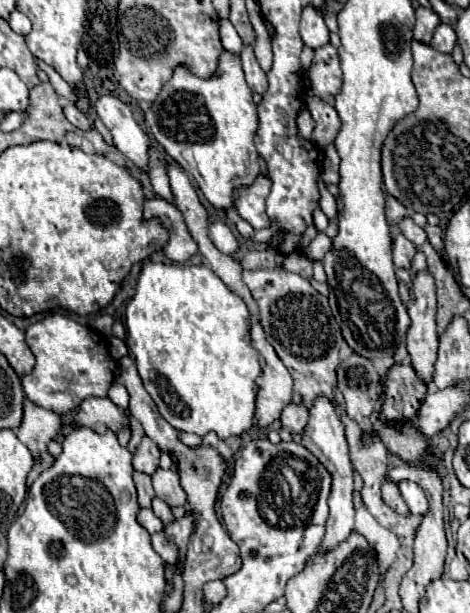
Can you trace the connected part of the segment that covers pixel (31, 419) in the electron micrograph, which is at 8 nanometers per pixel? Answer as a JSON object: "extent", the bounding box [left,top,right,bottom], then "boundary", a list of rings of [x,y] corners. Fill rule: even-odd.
{"extent":[16,401,62,459],"boundary":[[[24,401],[24,419],[16,429],[18,439],[32,451],[34,459],[46,449],[46,443],[56,439],[62,431],[60,415],[56,411],[48,411],[44,407],[36,407],[36,403]]]}

